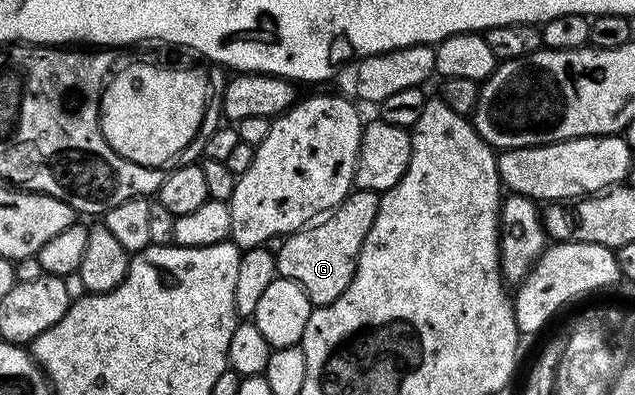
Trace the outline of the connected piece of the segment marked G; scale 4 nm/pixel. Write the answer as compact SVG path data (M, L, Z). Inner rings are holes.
M355 189L338 205L337 210L327 213L325 217L311 225L303 226L301 230L296 230L293 234L285 235L280 242L282 247L277 247L276 250L278 277L292 280L305 288L314 306L332 304L332 300L340 297L348 288L351 280L354 279L354 267L358 260L358 253L362 251L362 245L376 220L379 208L379 191Z

